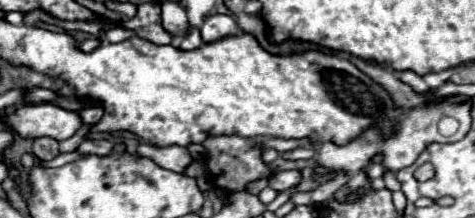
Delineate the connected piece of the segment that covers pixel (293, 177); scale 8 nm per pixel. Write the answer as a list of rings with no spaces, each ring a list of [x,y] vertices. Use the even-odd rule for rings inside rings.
[[[279,170],[271,176],[271,188],[277,192],[289,190],[301,182],[301,170]]]

